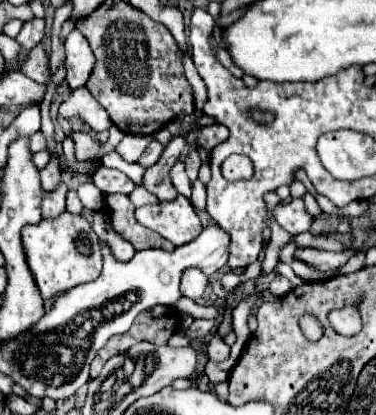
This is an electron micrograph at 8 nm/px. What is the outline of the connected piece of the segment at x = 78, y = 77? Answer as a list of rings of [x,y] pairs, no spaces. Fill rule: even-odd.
[[[76,28],[68,34],[64,46],[66,46],[66,70],[68,70],[66,82],[68,82],[70,90],[82,88],[82,86],[86,86],[86,82],[92,74],[96,58],[92,54],[86,38]]]

